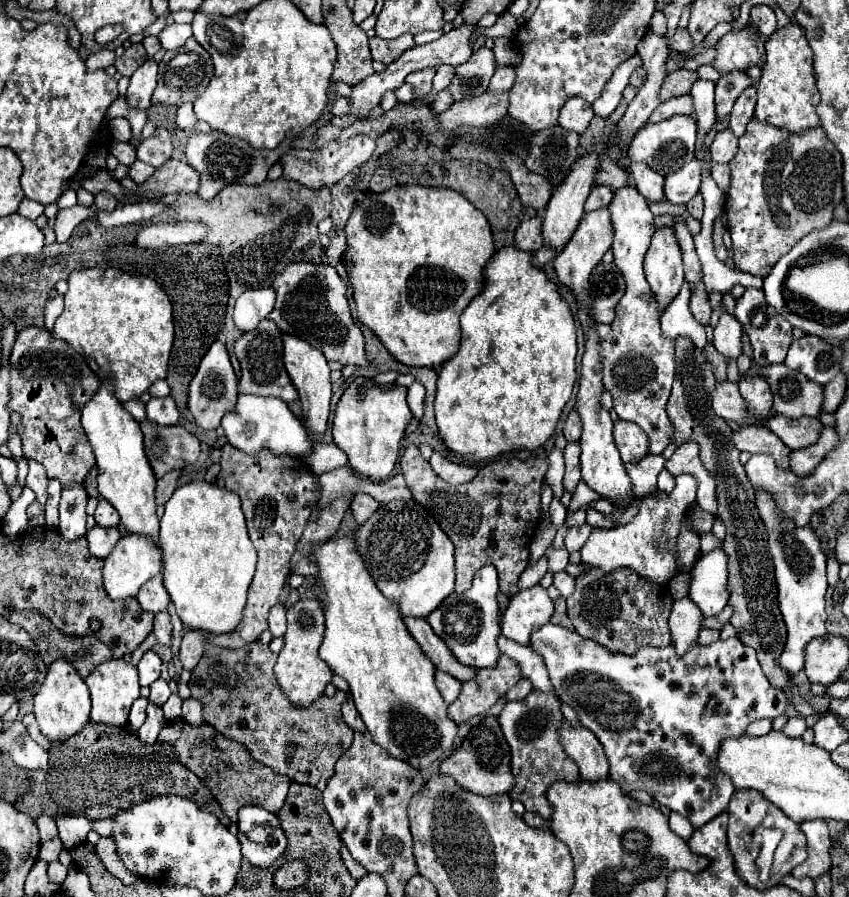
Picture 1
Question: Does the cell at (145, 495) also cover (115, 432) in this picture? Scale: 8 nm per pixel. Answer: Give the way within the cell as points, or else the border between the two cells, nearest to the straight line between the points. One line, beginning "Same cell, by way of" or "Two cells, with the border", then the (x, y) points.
Same cell, by way of (142, 496)

